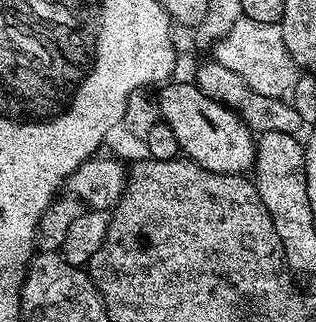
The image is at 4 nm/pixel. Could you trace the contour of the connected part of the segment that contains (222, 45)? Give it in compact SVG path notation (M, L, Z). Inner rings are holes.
M251 18L236 20L230 31L218 39L212 53L213 61L236 72L236 76L240 76L252 92L260 92L260 96L286 98L300 77L299 67L294 65L294 57L284 44L282 28L278 24L260 24Z

